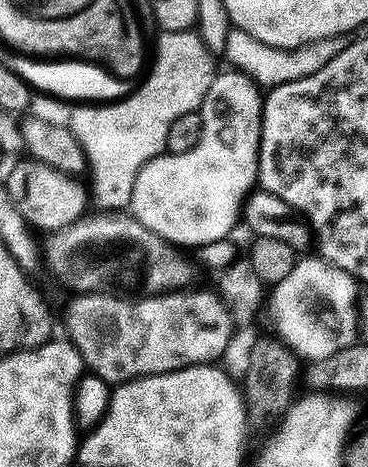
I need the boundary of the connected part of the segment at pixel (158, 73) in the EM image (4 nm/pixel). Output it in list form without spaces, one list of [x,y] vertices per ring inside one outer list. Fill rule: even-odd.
[[[195,29],[165,30],[157,35],[156,55],[153,56],[152,62],[150,58],[150,65],[147,67],[142,81],[131,94],[119,100],[109,101],[107,104],[73,105],[76,107],[69,112],[68,120],[66,120],[66,127],[84,153],[87,169],[90,172],[92,170],[91,201],[97,202],[100,205],[97,207],[104,212],[120,212],[131,203],[134,180],[138,176],[138,172],[150,159],[165,153],[170,124],[174,120],[178,120],[178,116],[186,116],[199,111],[214,77],[213,51],[208,49],[208,45],[200,39],[199,33]]]

